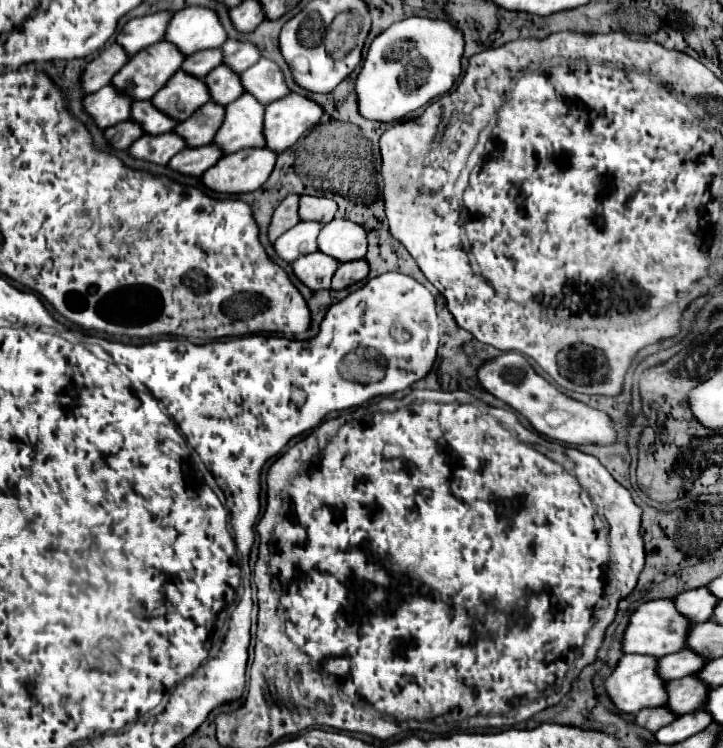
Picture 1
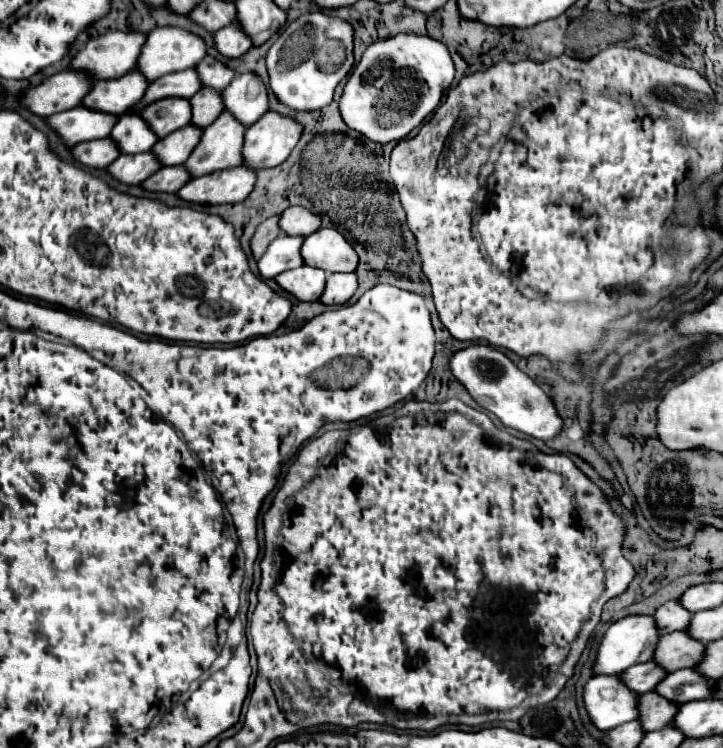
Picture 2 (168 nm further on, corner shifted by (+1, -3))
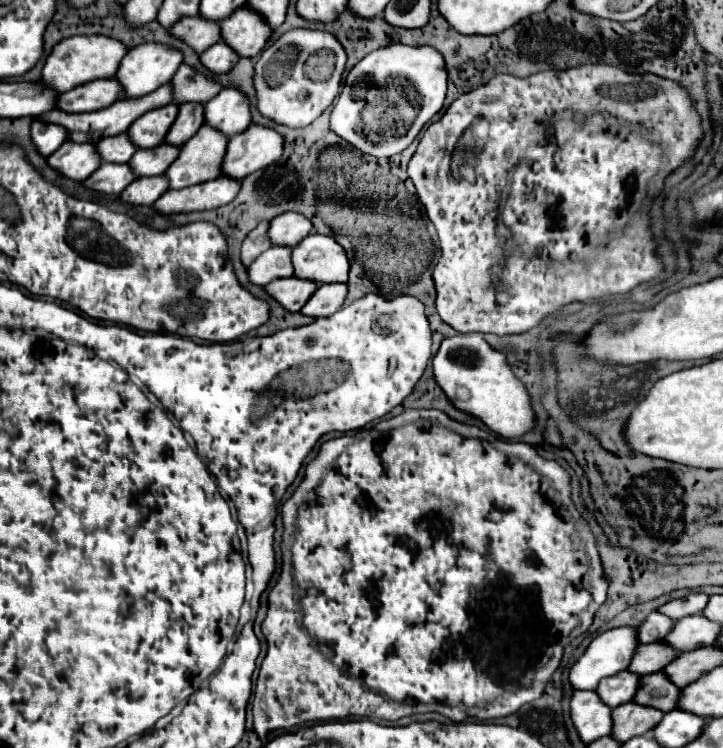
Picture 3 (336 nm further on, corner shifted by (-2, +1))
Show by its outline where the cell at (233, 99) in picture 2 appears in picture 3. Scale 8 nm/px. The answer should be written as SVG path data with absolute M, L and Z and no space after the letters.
M222 89L204 105L204 117L208 125L224 131L226 135L238 135L252 123L250 99L238 89Z

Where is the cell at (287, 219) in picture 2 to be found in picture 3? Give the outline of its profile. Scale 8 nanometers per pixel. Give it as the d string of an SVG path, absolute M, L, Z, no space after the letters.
M296 211L282 213L270 221L268 235L274 245L298 245L308 233L312 231L312 223L308 223L308 217Z

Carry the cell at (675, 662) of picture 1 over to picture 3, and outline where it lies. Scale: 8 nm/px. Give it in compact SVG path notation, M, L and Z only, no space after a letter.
M626 669L626 671L620 671L620 673L600 681L596 691L606 705L616 707L616 705L622 705L624 701L632 701L638 685L640 685L640 675Z

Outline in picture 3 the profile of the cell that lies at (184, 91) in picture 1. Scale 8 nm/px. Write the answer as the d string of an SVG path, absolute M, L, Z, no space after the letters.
M172 103L152 109L130 125L128 135L140 149L150 149L154 145L160 145L160 141L166 139L168 129L176 121L176 115L178 115L178 109Z

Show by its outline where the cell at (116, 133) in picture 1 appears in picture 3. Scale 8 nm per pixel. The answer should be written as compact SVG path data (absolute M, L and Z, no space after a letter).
M66 141L56 153L48 157L48 163L62 175L74 181L84 181L94 173L94 169L100 167L102 159L96 153L96 145Z

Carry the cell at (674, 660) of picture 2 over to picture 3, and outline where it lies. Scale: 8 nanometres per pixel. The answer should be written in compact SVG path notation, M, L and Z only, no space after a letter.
M654 641L648 645L640 645L636 649L636 655L628 669L638 675L648 675L648 673L662 671L674 659L676 659L676 649L672 649L664 641Z

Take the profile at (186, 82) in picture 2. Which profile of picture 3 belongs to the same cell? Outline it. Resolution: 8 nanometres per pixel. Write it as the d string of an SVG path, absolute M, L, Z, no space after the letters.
M160 85L160 89L156 89L156 91L152 91L152 93L144 95L144 97L122 99L122 101L116 101L116 103L112 103L110 107L100 109L100 111L78 113L78 115L64 113L64 111L50 111L50 113L40 115L40 119L46 121L46 123L64 125L64 127L68 129L68 133L70 133L70 141L78 141L78 143L98 143L100 139L104 139L104 137L108 137L108 135L124 133L140 115L144 115L144 113L150 111L150 109L168 105L168 103L172 103L172 87L170 87L170 85Z

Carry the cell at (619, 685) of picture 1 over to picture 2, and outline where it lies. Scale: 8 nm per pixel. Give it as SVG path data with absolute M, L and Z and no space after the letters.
M591 677L583 687L583 703L599 731L609 731L637 717L637 695L619 685L619 677Z

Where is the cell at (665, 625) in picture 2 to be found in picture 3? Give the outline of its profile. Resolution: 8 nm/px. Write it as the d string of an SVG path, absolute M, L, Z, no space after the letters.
M652 611L646 617L646 621L638 627L638 641L640 643L660 641L668 635L668 631L672 631L672 625L674 625L674 621L664 617L660 611Z

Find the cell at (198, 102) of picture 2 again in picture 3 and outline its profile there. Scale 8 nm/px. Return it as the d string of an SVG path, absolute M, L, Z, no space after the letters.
M180 105L180 113L166 135L166 143L184 145L204 125L204 105Z

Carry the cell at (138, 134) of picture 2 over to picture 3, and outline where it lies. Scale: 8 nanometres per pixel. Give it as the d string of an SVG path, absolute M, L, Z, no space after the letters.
M120 133L116 137L104 137L104 141L98 141L98 153L106 163L130 161L136 149L138 147L130 141L128 133Z

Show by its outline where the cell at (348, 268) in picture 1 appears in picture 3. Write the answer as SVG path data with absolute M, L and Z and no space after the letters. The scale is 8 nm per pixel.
M330 283L330 285L320 285L316 289L316 293L308 299L308 303L304 305L304 309L300 313L308 315L308 317L328 317L334 315L348 293L348 285L346 283Z

